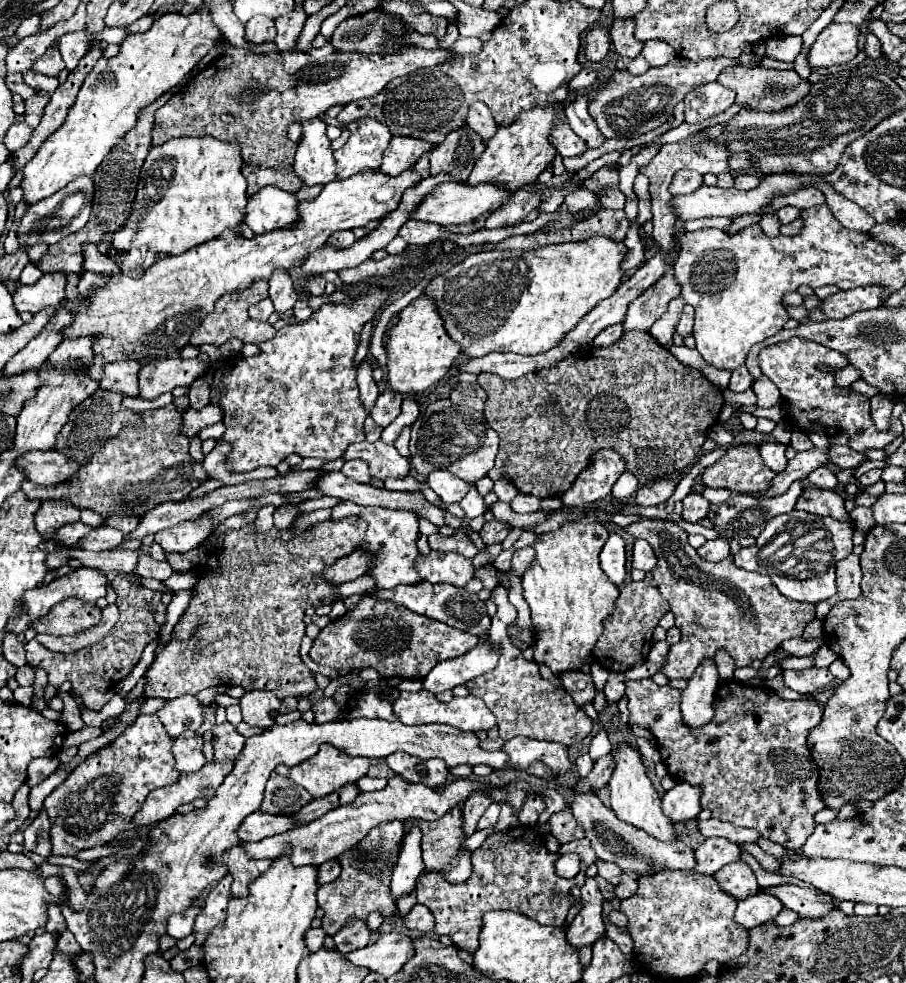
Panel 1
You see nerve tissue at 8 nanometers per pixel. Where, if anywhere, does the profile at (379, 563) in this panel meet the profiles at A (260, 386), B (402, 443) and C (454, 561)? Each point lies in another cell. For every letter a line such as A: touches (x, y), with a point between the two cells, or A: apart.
A: apart
B: apart
C: touches (416, 569)

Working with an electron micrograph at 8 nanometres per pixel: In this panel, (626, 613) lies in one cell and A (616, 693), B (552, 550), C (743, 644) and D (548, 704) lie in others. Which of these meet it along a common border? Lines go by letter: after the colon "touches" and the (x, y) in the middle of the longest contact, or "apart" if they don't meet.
A: touches (617, 672)
B: touches (602, 624)
C: touches (664, 598)
D: apart

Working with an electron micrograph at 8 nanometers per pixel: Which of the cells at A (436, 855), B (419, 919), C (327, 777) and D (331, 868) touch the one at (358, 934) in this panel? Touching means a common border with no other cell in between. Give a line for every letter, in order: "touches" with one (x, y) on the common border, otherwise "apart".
A: apart
B: apart
C: apart
D: apart

